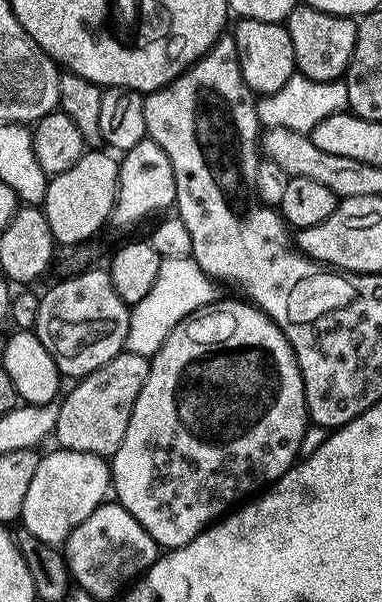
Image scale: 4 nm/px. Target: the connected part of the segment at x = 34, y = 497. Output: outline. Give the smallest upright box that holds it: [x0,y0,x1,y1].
[21,450,112,547]

